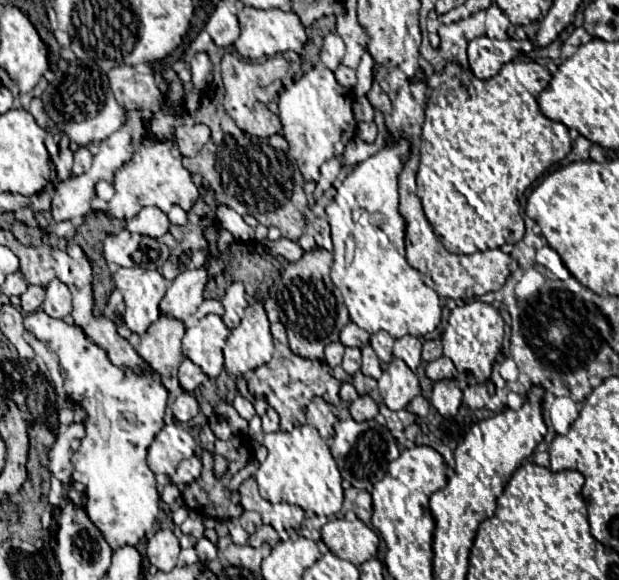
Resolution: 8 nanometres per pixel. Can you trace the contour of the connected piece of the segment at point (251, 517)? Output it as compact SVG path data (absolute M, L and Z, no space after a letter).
M244 510L244 513L239 518L242 527L248 531L249 534L252 534L256 531L256 527L262 525L261 516L254 511Z

